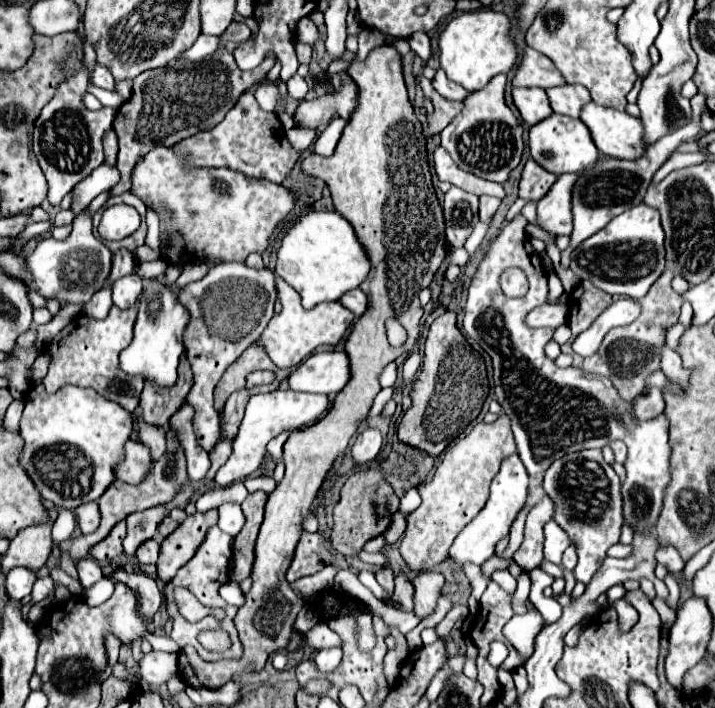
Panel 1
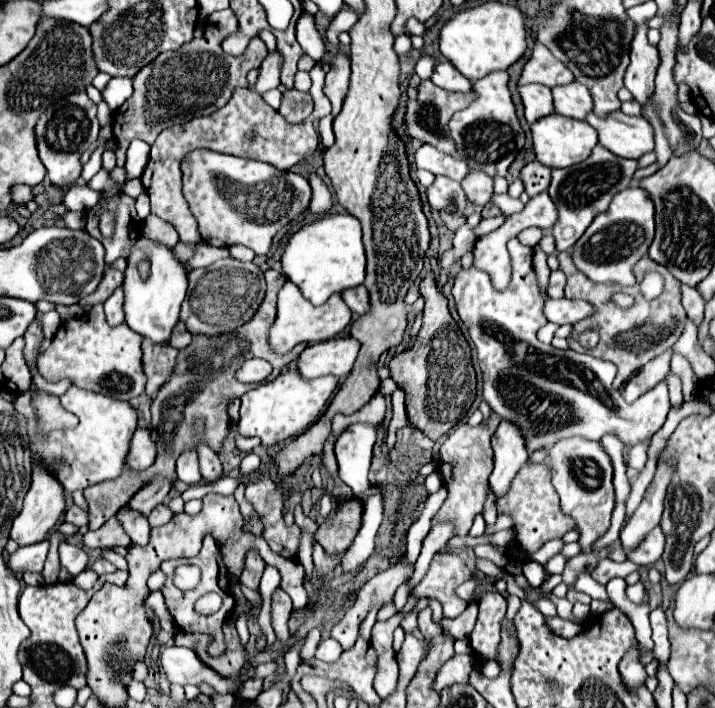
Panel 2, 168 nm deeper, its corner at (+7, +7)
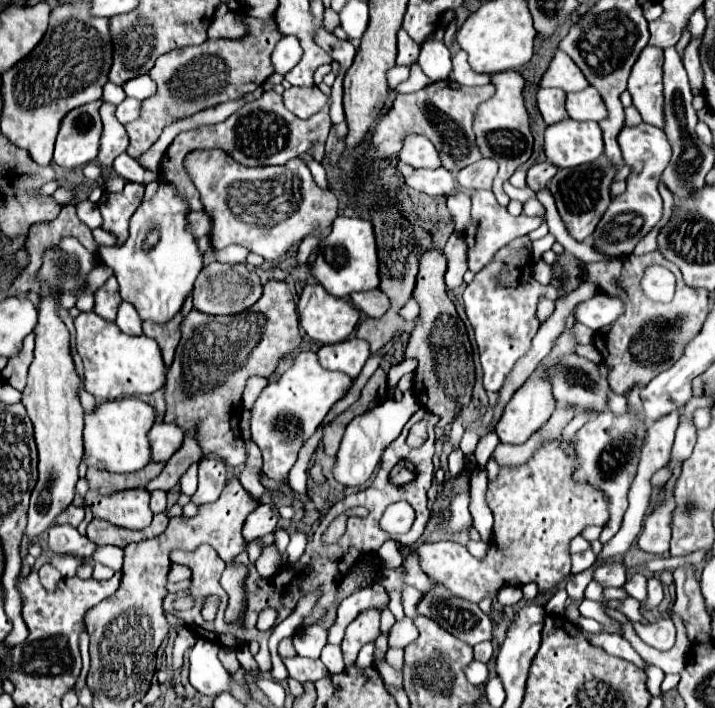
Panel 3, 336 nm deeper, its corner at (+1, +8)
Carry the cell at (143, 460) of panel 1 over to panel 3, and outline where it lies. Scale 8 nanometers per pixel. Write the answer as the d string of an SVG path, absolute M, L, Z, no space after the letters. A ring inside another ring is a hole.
M154 424L152 430L148 432L150 440L150 450L152 450L152 462L168 462L172 454L180 448L184 440L182 428L176 424Z

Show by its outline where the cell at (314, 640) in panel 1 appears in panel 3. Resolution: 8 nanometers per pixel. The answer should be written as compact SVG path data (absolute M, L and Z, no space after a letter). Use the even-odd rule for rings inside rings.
M372 608L372 610L366 610L366 612L360 612L358 618L346 628L346 636L342 640L342 652L345 666L350 666L360 648L370 642L370 640L376 640L378 638L378 632L380 632L380 610Z

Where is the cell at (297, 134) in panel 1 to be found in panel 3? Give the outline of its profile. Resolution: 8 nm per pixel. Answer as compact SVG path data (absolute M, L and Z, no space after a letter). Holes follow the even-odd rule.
M318 86L312 88L288 88L284 92L284 106L298 118L308 118L316 114L320 108L324 108L328 102L328 96L320 92Z

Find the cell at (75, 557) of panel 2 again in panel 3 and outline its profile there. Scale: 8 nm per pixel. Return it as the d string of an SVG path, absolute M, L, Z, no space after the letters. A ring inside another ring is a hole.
M62 554L62 556L52 556L50 564L66 578L66 576L74 576L76 574L78 566L82 564L82 560L78 556L74 556L74 554Z

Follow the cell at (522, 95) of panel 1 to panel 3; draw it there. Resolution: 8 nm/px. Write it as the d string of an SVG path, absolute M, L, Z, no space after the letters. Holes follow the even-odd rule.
M540 88L538 90L538 110L544 118L546 124L556 124L564 118L568 118L566 110L564 110L564 92L558 88Z

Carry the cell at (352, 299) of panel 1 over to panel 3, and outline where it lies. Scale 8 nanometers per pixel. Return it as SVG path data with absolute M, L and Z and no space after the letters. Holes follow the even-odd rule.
M378 288L376 290L368 290L368 292L358 292L358 294L350 296L350 298L352 298L352 304L360 312L370 316L370 318L380 318L390 306L388 296L382 290L378 290Z

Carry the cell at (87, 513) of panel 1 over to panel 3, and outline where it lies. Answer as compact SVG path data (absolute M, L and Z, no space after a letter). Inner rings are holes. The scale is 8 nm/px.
M68 506L66 512L62 512L62 514L56 518L56 524L70 524L70 526L76 528L82 520L84 520L84 508Z

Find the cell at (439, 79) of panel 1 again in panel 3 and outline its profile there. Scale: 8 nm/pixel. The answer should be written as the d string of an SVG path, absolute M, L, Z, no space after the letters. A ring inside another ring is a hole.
M458 50L458 54L452 58L452 72L450 72L450 80L462 86L484 86L490 82L490 76L486 74L478 74L470 68L470 64L466 62L466 52Z

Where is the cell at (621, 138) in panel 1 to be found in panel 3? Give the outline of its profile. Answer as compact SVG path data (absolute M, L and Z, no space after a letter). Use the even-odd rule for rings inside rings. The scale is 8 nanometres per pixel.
M646 122L638 126L624 126L618 134L618 144L622 150L622 158L628 166L632 166L632 174L628 176L628 188L624 194L612 198L608 210L594 230L594 250L606 256L628 256L634 252L636 244L662 220L662 198L658 194L660 176L670 160L670 144L662 128L650 126Z

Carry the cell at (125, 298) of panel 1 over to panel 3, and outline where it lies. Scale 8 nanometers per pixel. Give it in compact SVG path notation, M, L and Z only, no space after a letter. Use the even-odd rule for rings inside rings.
M128 302L120 304L118 316L116 316L116 324L126 334L142 334L142 320L138 320L138 312Z

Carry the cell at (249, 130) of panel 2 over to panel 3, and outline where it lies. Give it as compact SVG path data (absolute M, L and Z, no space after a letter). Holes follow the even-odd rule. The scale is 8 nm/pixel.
M268 90L258 100L248 102L244 108L234 112L224 122L210 124L210 126L198 126L198 128L180 132L172 140L172 144L168 146L168 150L164 152L164 156L160 160L160 180L172 184L176 188L176 192L186 198L190 210L202 210L198 190L192 186L192 182L188 180L188 176L182 170L184 156L188 152L192 152L194 148L220 148L244 166L286 164L288 160L300 158L300 156L312 156L321 163L326 155L326 138L328 138L328 132L332 128L328 110L330 110L330 102L318 114L310 116L308 120L300 120L284 108L280 94L276 94L274 90Z

